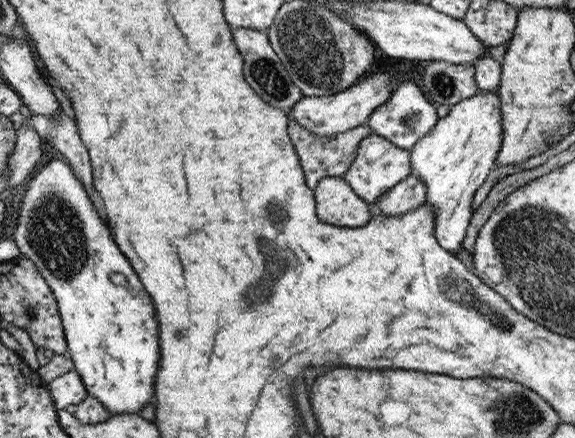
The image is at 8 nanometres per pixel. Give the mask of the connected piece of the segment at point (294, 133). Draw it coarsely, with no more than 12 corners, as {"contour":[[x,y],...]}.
{"contour":[[289,118],[306,184],[342,177],[359,142],[363,124],[337,136],[316,136]]}

